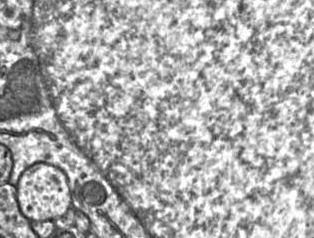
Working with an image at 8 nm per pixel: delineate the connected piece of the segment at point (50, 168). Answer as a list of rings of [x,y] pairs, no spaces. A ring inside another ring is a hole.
[[[36,163],[28,167],[16,188],[20,211],[30,221],[53,221],[72,208],[67,177],[56,166]]]

